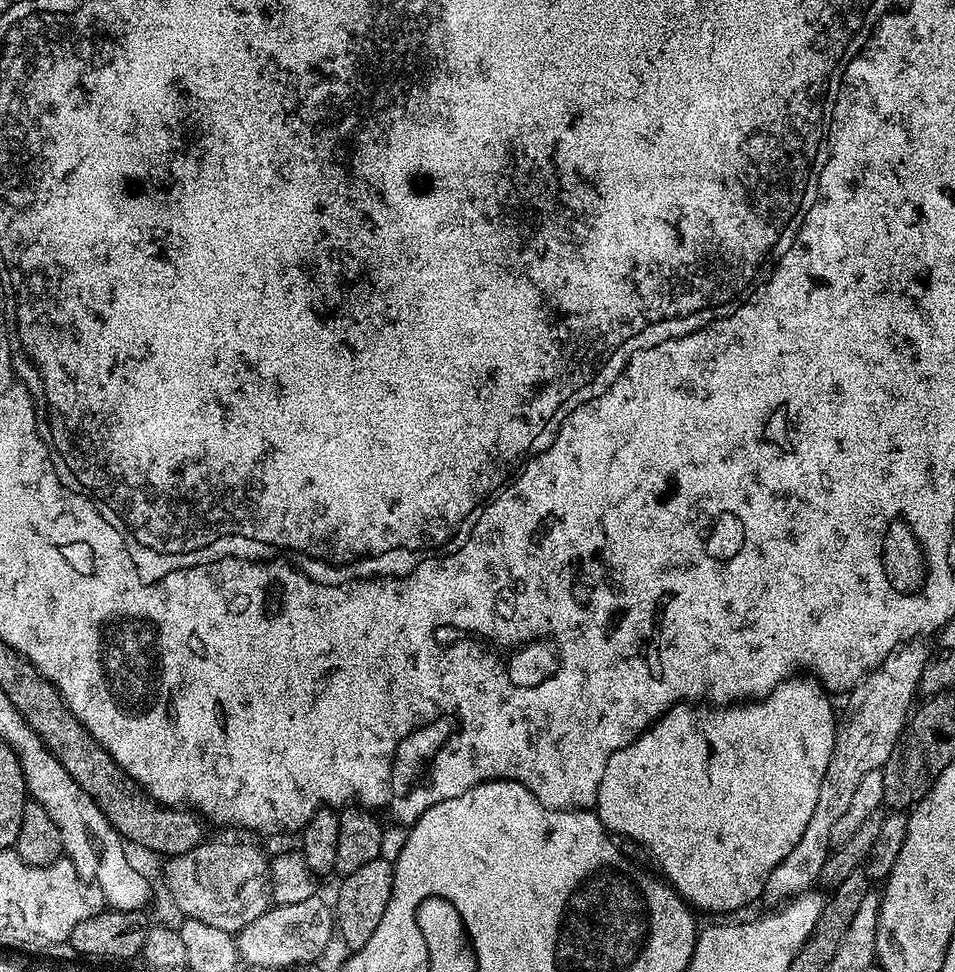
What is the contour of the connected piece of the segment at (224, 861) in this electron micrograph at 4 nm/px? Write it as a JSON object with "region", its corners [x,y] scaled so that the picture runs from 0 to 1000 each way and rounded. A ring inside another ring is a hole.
{"region":[[[215,866],[173,889],[172,909],[190,943],[250,961],[283,933],[283,885],[264,868]]]}

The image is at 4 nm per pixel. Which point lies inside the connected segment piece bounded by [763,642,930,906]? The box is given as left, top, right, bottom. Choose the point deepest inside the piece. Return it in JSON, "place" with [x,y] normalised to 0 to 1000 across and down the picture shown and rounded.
{"place":[921,726]}

